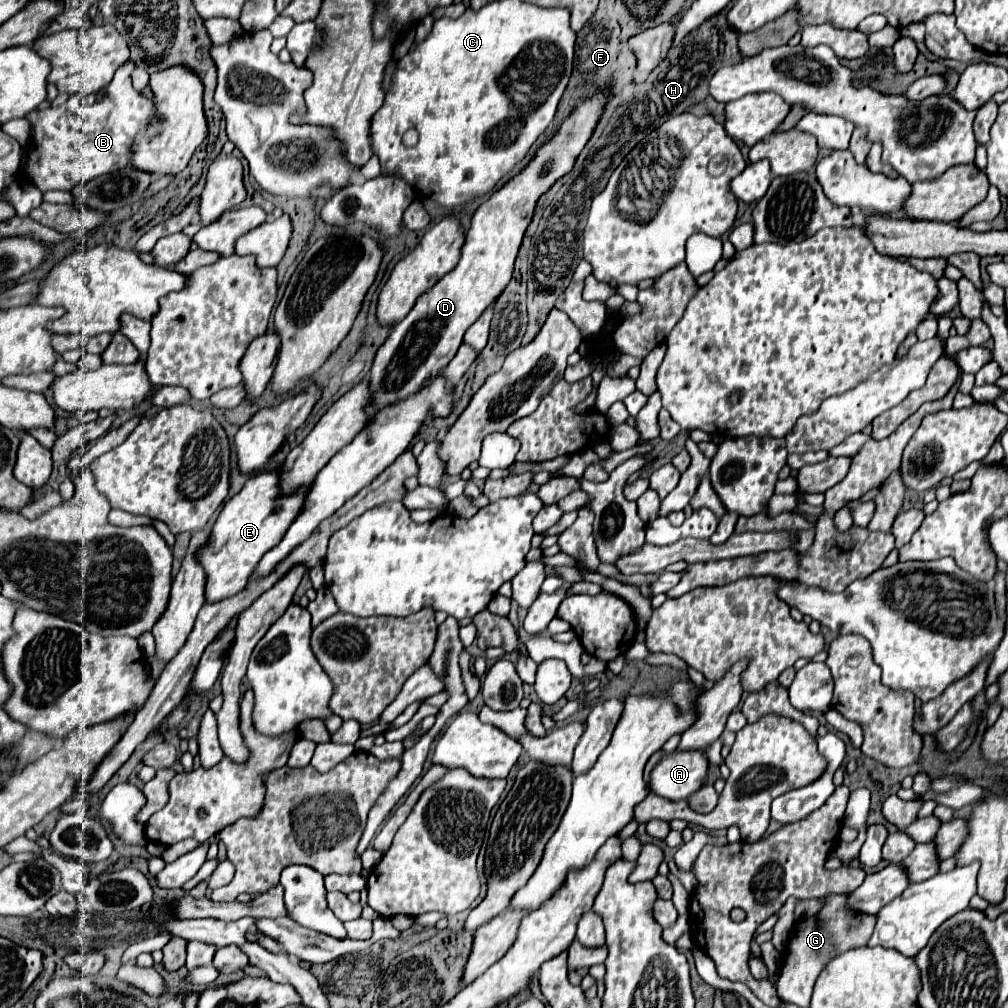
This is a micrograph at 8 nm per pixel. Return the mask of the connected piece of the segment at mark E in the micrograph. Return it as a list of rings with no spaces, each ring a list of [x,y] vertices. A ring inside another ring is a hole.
[[[278,470],[252,476],[244,484],[244,488],[222,506],[222,512],[218,514],[206,544],[200,548],[200,552],[196,552],[196,560],[206,572],[204,594],[208,604],[220,602],[236,592],[242,592],[258,560],[264,556],[264,552],[268,552],[282,540],[286,528],[298,516],[308,488],[292,496],[280,498],[276,478],[278,478]]]

